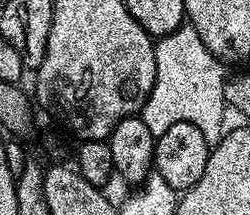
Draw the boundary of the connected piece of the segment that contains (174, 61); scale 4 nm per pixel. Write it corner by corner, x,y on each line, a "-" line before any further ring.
183,23
176,31
157,38
154,41
154,54
156,55
156,83
149,93
148,99
142,105
140,115
147,124
148,131
154,138
164,135
173,123
192,123
204,134
211,148
214,148
222,141
226,133
224,127
224,111
226,112
226,74
224,75
223,62
218,60
216,55
204,45
204,39
188,23

